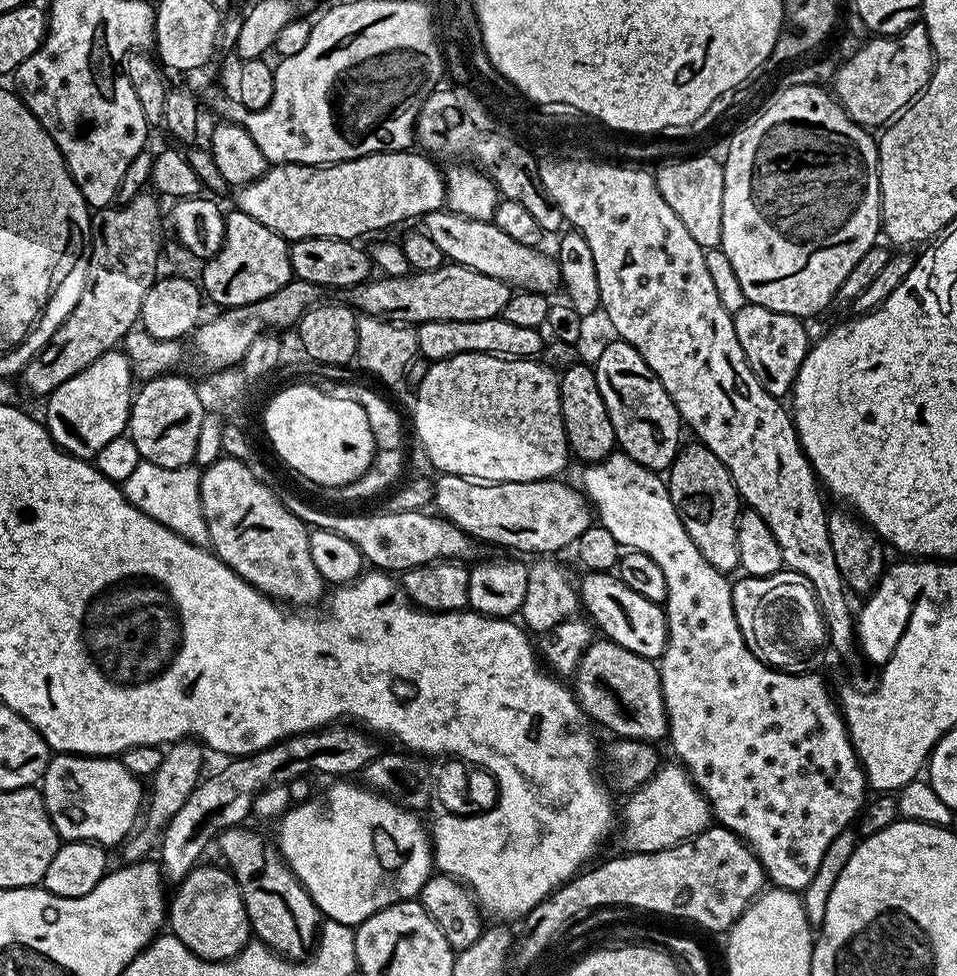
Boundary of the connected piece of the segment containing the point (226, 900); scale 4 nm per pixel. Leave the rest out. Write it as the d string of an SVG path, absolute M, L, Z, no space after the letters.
M201 863L193 868L190 874L186 874L186 878L179 881L175 888L176 893L173 896L171 893L170 896L166 924L171 935L177 936L186 947L194 950L194 954L198 954L198 958L232 960L248 945L253 930L248 923L246 906L243 905L242 894L240 893L240 884L227 867L221 866L219 868L216 864Z

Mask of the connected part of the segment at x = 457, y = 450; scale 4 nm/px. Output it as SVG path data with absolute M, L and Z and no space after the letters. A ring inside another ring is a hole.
M481 352L458 354L445 360L437 360L427 365L428 373L420 380L420 389L416 392L416 436L428 455L428 460L437 468L437 473L450 476L466 476L477 482L534 482L551 480L561 475L564 463L570 460L568 439L562 422L560 405L560 382L557 373L547 364L536 358L505 358L491 356Z

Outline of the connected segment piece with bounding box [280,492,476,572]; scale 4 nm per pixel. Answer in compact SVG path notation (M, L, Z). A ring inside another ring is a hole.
M282 492L280 497L286 508L304 524L312 528L330 529L330 531L342 535L347 541L353 542L360 548L365 561L381 571L405 572L441 559L466 560L466 557L476 547L472 537L468 536L460 527L454 526L449 520L445 520L439 515L424 510L400 513L386 510L382 514L344 516L320 512L288 492Z

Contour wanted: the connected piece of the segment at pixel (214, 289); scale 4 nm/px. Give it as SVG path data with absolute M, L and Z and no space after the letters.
M239 210L229 211L224 222L224 244L216 256L203 265L202 288L211 303L213 300L220 304L221 309L246 306L250 302L273 296L293 279L289 241L274 234L274 230L262 226L262 222L254 222L250 214Z

